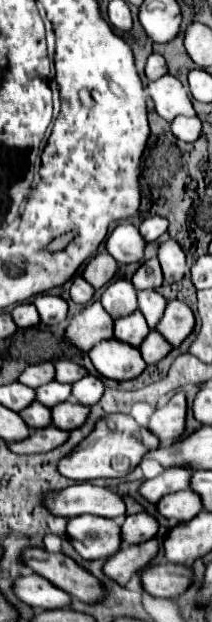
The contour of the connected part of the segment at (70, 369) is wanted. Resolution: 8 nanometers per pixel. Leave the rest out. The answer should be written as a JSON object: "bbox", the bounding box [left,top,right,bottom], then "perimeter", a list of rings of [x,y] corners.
{"bbox":[55,360,87,384],"perimeter":[[[57,360],[55,362],[55,370],[57,370],[57,376],[55,376],[57,382],[73,384],[73,382],[81,380],[83,376],[87,376],[87,370],[83,366],[71,362],[71,360]]]}

